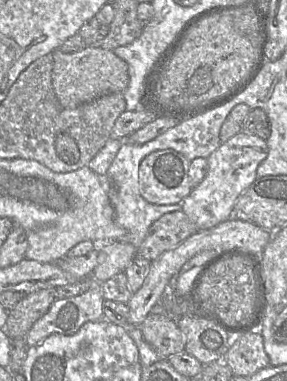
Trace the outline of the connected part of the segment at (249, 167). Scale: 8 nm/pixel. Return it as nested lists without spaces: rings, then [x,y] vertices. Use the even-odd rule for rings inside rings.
[[[243,131],[240,133],[234,135],[226,142],[221,143],[221,145],[207,158],[208,160],[208,172],[203,179],[203,181],[198,184],[197,186],[193,187],[190,194],[182,201],[182,211],[189,217],[189,219],[199,228],[199,230],[207,230],[210,228],[213,228],[220,224],[223,221],[228,220],[229,218],[236,218],[232,217],[234,213],[234,205],[237,200],[237,198],[240,196],[240,194],[246,190],[257,178],[257,168],[260,165],[260,163],[267,157],[268,154],[268,146],[266,143],[266,140],[256,136],[247,134]]]

